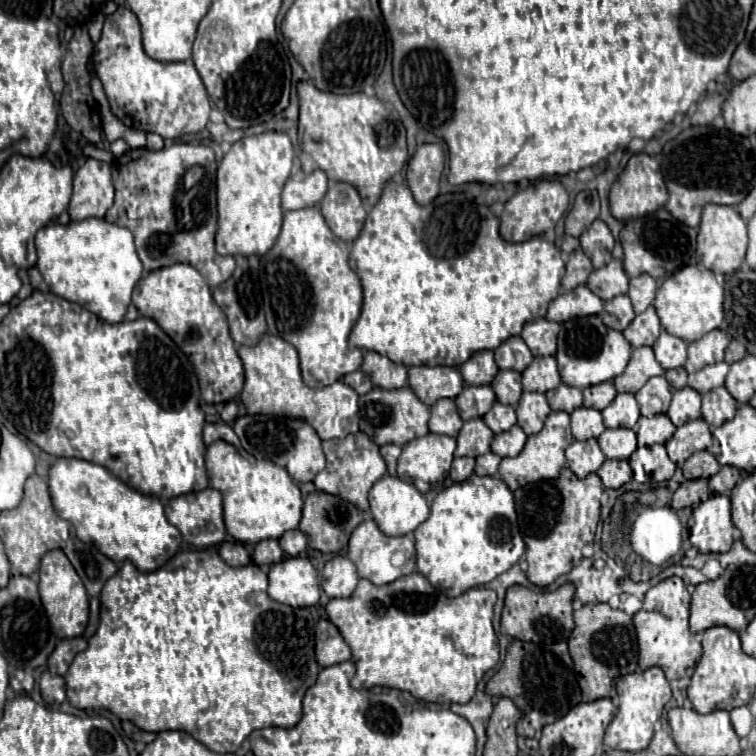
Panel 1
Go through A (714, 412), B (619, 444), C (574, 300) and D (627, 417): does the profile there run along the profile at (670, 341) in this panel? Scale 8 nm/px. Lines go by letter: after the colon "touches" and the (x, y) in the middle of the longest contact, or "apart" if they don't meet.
A: apart
B: apart
C: apart
D: apart

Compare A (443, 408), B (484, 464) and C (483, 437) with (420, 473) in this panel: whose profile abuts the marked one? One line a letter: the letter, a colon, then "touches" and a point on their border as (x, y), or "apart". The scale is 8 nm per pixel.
A: touches (443, 434)
B: apart
C: touches (455, 447)

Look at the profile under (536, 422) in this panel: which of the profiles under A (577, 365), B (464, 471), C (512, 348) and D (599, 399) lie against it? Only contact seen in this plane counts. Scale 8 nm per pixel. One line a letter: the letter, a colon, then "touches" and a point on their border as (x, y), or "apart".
A: apart
B: apart
C: apart
D: apart

